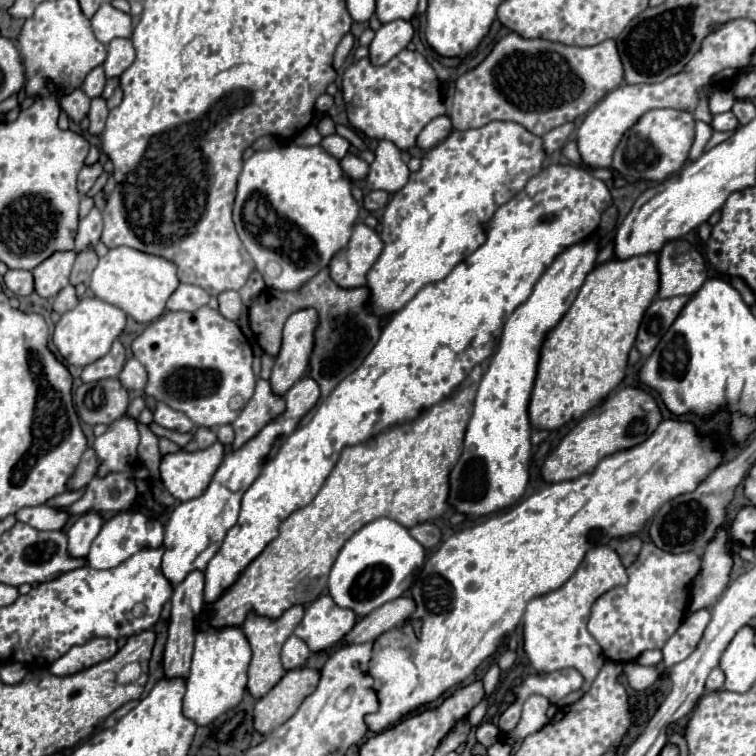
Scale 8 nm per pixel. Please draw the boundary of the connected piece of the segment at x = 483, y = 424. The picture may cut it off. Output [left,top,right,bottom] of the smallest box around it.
[450,240,598,518]

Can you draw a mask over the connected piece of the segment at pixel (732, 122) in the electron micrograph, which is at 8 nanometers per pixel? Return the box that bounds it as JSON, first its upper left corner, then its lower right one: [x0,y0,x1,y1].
[712,112,738,132]

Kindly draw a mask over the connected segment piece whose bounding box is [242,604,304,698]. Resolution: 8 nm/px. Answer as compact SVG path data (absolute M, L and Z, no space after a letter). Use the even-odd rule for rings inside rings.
M300 604L288 608L276 620L266 618L266 616L258 616L256 612L250 612L246 616L246 622L242 624L242 628L244 628L244 634L250 642L250 646L252 646L252 660L250 660L250 668L248 668L248 690L254 698L262 698L284 676L284 668L280 662L280 650L282 650L282 644L292 636L294 628L300 624L302 616L304 616L304 606L300 606Z

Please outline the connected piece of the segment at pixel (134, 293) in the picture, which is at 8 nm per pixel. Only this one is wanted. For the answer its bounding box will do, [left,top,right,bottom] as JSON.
[90,246,178,322]

